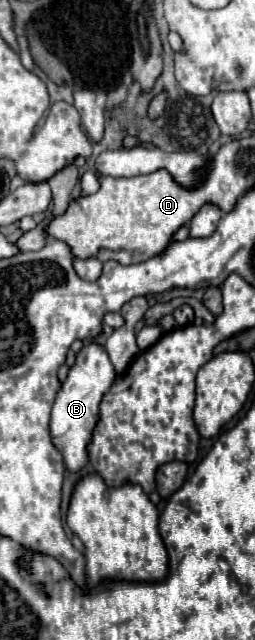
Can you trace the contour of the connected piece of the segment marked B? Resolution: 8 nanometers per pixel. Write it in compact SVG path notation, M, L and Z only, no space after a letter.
M94 341L86 343L78 351L76 363L70 367L68 377L62 383L62 389L58 391L58 397L56 397L54 409L52 409L52 419L50 419L50 431L52 431L54 445L62 451L64 463L70 471L82 469L88 461L86 445L88 445L88 441L92 437L92 429L98 421L98 405L100 405L102 395L114 383L114 379L116 379L116 371L114 371L114 365L110 363L106 349Z

